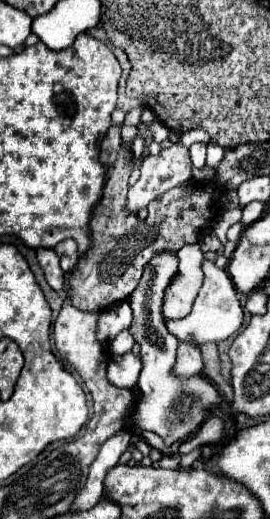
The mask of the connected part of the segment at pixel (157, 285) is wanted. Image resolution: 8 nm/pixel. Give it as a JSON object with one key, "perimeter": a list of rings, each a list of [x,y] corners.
{"perimeter":[[[159,254],[149,262],[149,268],[145,268],[145,274],[141,278],[141,286],[137,286],[137,292],[131,294],[129,304],[133,308],[133,324],[131,334],[141,344],[141,358],[143,358],[143,370],[139,376],[139,400],[131,414],[131,424],[137,430],[149,430],[161,436],[167,444],[173,444],[177,440],[189,438],[211,414],[213,408],[221,406],[221,396],[217,388],[213,386],[207,376],[197,374],[189,378],[175,378],[173,366],[175,366],[175,352],[177,352],[177,338],[167,332],[165,322],[161,322],[159,304],[161,304],[161,290],[171,282],[173,274],[177,272],[177,256],[175,254]]]}

